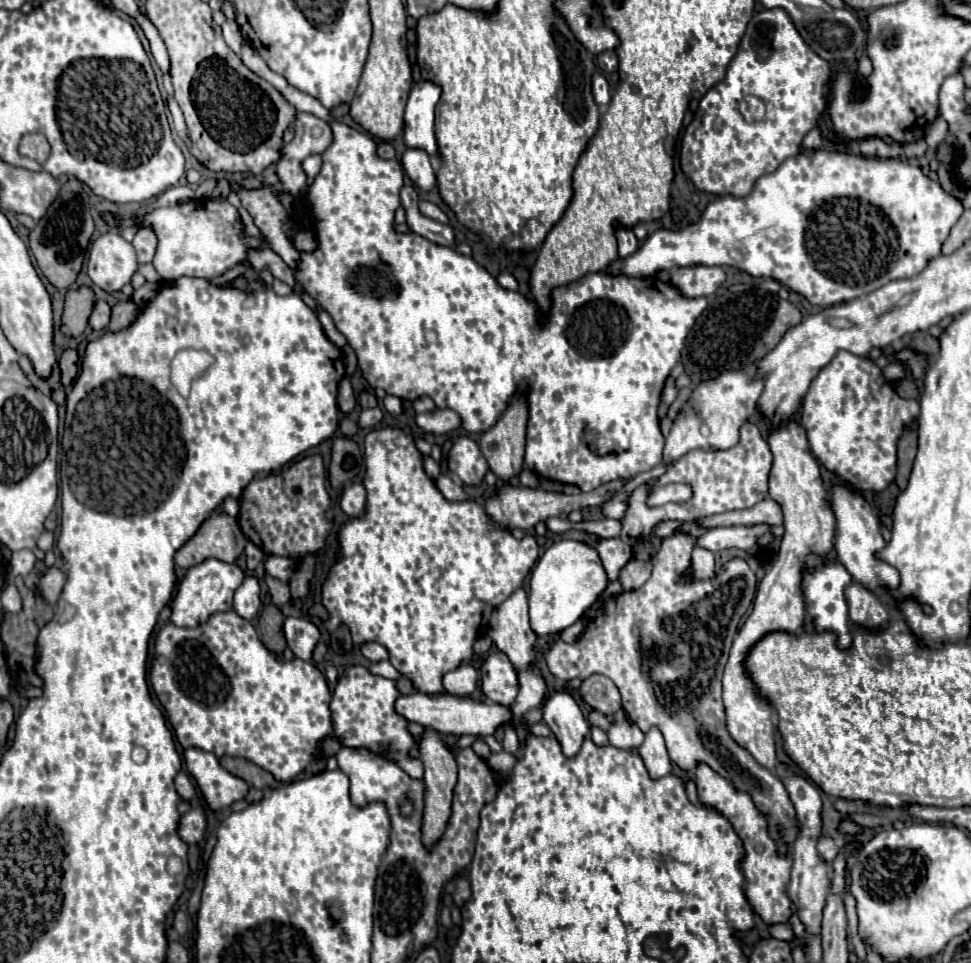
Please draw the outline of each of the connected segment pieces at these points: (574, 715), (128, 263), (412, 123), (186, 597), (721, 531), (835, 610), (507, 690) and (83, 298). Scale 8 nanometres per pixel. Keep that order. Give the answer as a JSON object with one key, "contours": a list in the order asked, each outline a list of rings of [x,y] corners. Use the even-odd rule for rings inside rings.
{"contours":[[[[565,690],[547,698],[543,704],[543,722],[551,728],[557,742],[561,742],[565,758],[573,758],[581,750],[583,740],[589,736],[589,722],[573,696]]],[[[107,232],[91,246],[87,264],[89,278],[105,292],[119,292],[129,284],[137,266],[135,250],[131,242],[121,238],[121,234]]],[[[419,80],[411,86],[411,94],[405,106],[405,130],[403,130],[405,144],[409,148],[423,148],[431,156],[437,156],[433,126],[439,94],[441,88],[435,82]]],[[[207,558],[205,562],[191,566],[171,600],[171,622],[181,628],[197,628],[199,624],[205,624],[211,614],[231,610],[233,592],[241,586],[243,578],[245,574],[237,564],[227,564],[217,558]]],[[[767,524],[713,528],[713,530],[707,530],[703,536],[699,536],[695,546],[711,550],[711,552],[719,552],[719,550],[727,550],[727,548],[749,550],[757,542],[757,538],[769,530],[771,530],[771,526],[767,526]]],[[[825,560],[819,568],[815,568],[815,572],[807,574],[803,578],[803,596],[805,596],[805,608],[809,618],[815,622],[815,630],[823,632],[823,630],[833,630],[837,634],[837,642],[839,648],[847,648],[851,646],[851,632],[849,632],[849,612],[847,612],[847,600],[845,600],[845,586],[849,586],[853,582],[851,574],[839,564],[839,562],[829,562]]],[[[491,652],[485,658],[479,672],[481,672],[483,694],[497,704],[511,706],[517,696],[519,682],[517,682],[517,674],[515,674],[509,658],[501,652]]],[[[81,286],[75,290],[69,290],[65,296],[65,310],[61,316],[61,332],[69,338],[75,338],[83,334],[89,322],[89,314],[93,310],[95,296],[91,288]]]]}

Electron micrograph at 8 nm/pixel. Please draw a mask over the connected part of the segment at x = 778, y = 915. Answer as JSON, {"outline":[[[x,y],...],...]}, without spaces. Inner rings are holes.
{"outline":[[[699,764],[695,772],[695,784],[699,792],[699,800],[703,806],[713,806],[719,814],[725,814],[729,818],[733,830],[741,838],[745,846],[745,858],[741,858],[741,870],[745,874],[745,892],[749,902],[753,904],[755,912],[765,920],[765,924],[773,922],[785,922],[795,912],[793,902],[789,900],[785,888],[789,884],[789,872],[793,858],[787,854],[787,858],[781,858],[777,854],[777,844],[767,834],[767,820],[753,804],[751,796],[745,792],[735,790],[725,778],[721,778],[717,772],[713,772],[707,764]]]}

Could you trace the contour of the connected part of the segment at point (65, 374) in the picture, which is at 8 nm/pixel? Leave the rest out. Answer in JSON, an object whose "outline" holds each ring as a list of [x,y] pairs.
{"outline":[[[65,350],[61,356],[59,356],[59,370],[61,370],[61,382],[63,386],[69,386],[75,376],[77,376],[77,350]]]}

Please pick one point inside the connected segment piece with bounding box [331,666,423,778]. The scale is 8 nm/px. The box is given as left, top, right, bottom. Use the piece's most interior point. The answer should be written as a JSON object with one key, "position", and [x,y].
{"position":[363,707]}

